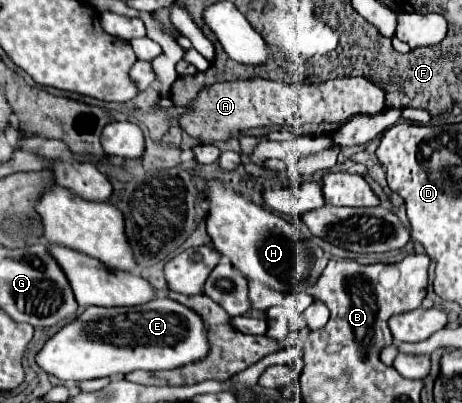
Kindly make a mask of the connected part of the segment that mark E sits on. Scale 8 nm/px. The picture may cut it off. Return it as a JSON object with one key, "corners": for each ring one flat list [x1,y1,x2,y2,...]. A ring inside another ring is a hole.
{"corners":[[157,297,137,307,87,307,83,315,79,315,73,323,65,325,45,343,45,347,37,355,37,363,49,375,59,377,61,381,85,381,97,377,113,377,119,373,127,375,135,369,177,369,201,361,209,355,211,343,207,333,207,323,197,311,169,297]]}

